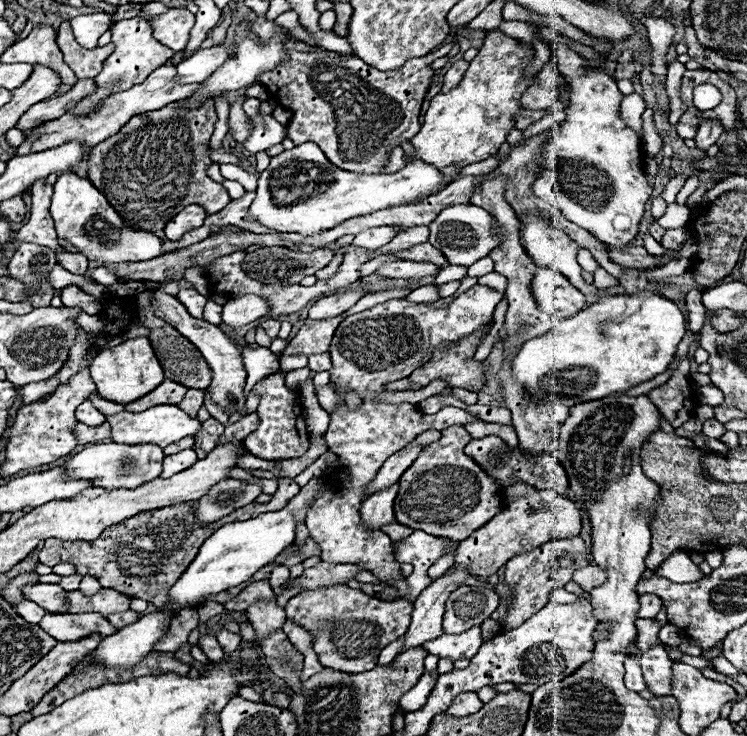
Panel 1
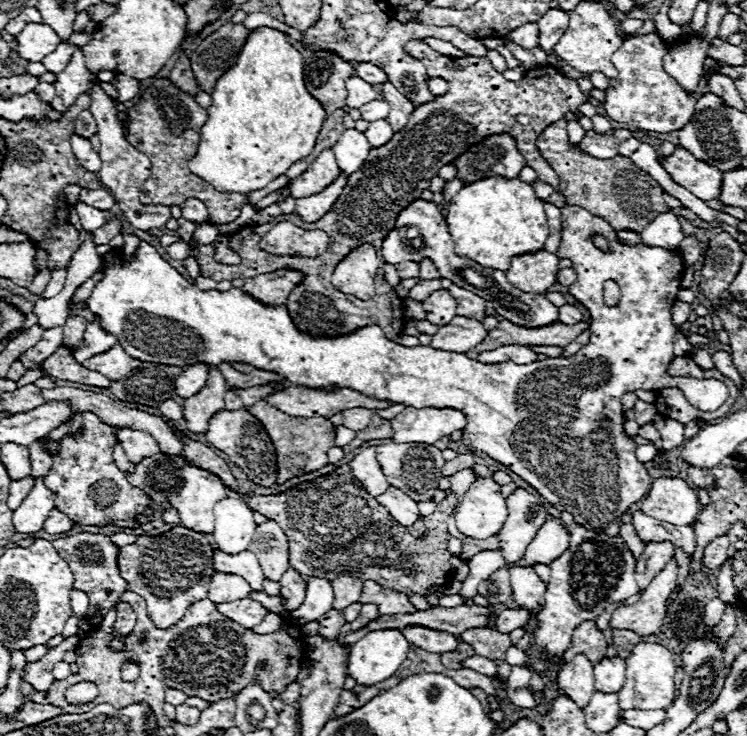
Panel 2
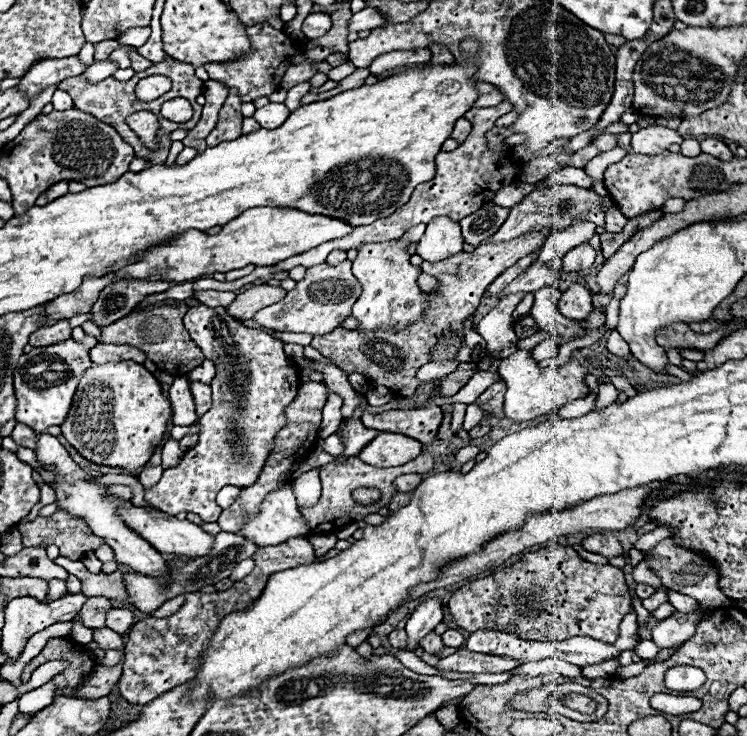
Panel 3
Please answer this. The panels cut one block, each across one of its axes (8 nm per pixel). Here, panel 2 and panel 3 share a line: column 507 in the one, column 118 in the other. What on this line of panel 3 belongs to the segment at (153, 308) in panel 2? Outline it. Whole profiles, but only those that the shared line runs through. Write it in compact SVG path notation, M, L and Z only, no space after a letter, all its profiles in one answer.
M132 360L94 364L78 384L62 436L90 462L138 470L162 444L172 414L170 402L164 398L158 380L142 364L140 368L134 364Z

